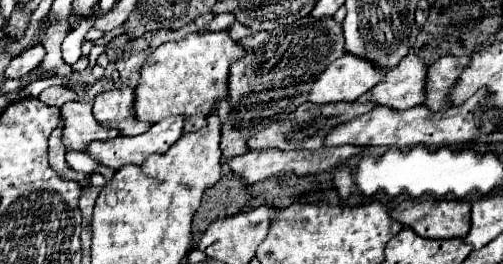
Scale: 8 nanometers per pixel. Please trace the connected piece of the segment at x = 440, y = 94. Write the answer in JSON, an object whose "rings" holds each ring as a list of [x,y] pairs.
{"rings":[[[441,57],[435,65],[429,67],[425,79],[425,107],[431,111],[447,109],[447,95],[453,83],[459,79],[459,73],[469,65],[469,57]]]}

